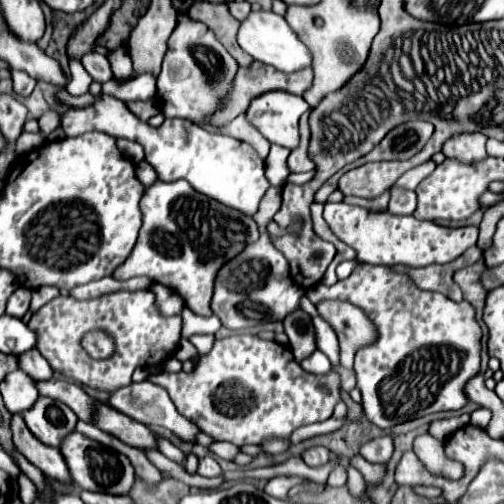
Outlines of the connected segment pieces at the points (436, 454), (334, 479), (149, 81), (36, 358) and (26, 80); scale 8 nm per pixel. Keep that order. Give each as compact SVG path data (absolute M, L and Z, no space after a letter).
M430 434L414 438L413 449L421 462L430 472L458 480L462 476L462 464L450 462L444 454L444 442L438 442Z
M338 464L332 472L330 472L330 476L328 476L328 486L334 486L334 488L340 488L340 486L344 486L346 484L346 464Z
M142 74L134 80L128 80L124 84L118 84L118 82L106 82L102 84L102 92L104 94L110 94L110 96L116 96L124 102L130 102L130 100L148 100L156 94L156 80L152 74Z
M36 348L34 350L26 350L26 352L22 352L22 356L18 356L18 368L24 370L34 380L52 378L50 364L46 362L46 358Z
M12 70L12 80L14 80L14 92L18 94L18 96L30 96L32 94L32 90L34 90L34 86L36 86L36 80L34 78L30 78L26 72L22 72L22 70Z

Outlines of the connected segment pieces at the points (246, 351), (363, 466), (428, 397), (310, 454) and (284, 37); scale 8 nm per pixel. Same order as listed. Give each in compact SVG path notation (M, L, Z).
M234 334L230 338L216 340L212 352L200 356L194 372L162 372L150 376L150 382L164 386L172 394L172 402L176 404L176 408L180 408L180 414L194 422L204 434L208 434L212 440L232 442L234 446L260 444L266 438L288 438L288 434L298 426L328 420L336 404L342 400L340 376L334 370L330 370L328 374L304 372L294 360L288 346L282 346L274 340L260 340L252 334Z
M356 454L356 456L352 458L352 466L366 478L366 482L368 482L370 486L382 484L382 478L384 478L384 472L386 472L386 464L366 462L360 454Z
M358 264L348 278L338 280L334 286L318 284L310 288L308 298L312 304L318 304L322 300L350 302L362 308L368 320L376 326L376 340L356 350L354 370L358 378L356 386L362 392L364 414L378 428L392 428L400 422L442 410L460 410L468 404L464 388L468 380L474 378L480 370L482 330L474 318L474 308L466 300L452 302L444 294L418 290L404 274L394 274L388 266L382 268L370 264Z
M312 446L302 452L302 460L310 466L322 466L330 460L330 450L324 446Z
M258 10L250 12L238 28L238 44L244 52L248 52L254 60L260 60L264 64L270 64L282 72L294 72L300 68L310 66L310 52L298 42L298 36L290 30L286 20L274 12Z

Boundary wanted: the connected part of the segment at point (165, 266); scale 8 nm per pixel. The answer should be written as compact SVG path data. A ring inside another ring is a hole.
M156 180L146 188L140 200L140 212L142 228L138 242L130 258L114 270L112 278L128 280L134 276L148 276L152 282L176 290L194 314L210 316L216 270L226 262L226 258L234 258L234 254L240 254L244 246L258 240L256 222L250 216L196 192L186 180ZM162 232L168 234L168 238L160 238Z

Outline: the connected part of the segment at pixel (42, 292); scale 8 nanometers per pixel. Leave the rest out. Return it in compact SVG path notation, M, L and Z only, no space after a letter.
M42 286L42 288L34 290L32 292L32 302L30 302L30 312L36 312L42 304L48 304L56 296L58 296L58 290L50 288L50 286Z

